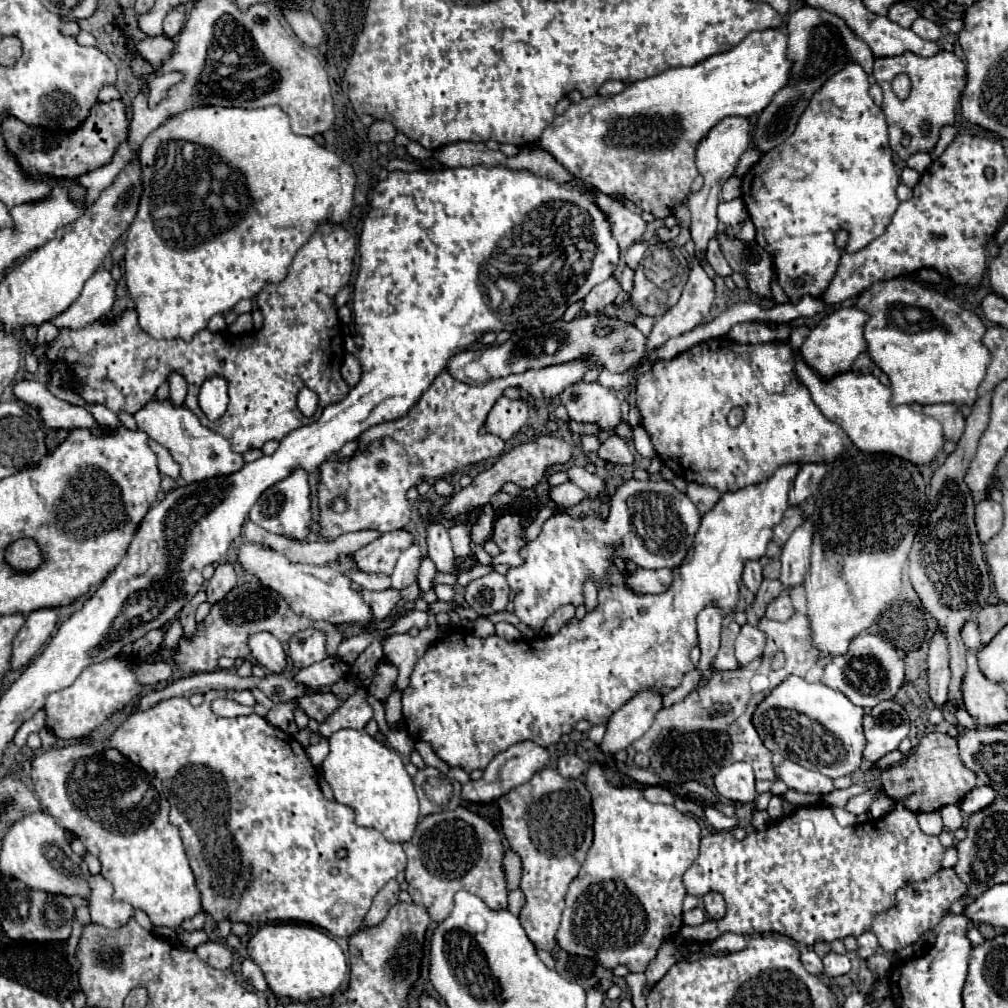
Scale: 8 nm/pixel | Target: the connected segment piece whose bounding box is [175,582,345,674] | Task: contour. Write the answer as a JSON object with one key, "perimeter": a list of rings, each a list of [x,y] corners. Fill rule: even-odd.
{"perimeter":[[[245,582],[235,586],[225,600],[219,600],[215,606],[211,606],[209,616],[197,624],[195,636],[193,638],[181,638],[179,640],[179,652],[175,652],[175,660],[181,670],[189,674],[197,672],[211,672],[217,668],[217,660],[221,656],[229,658],[247,658],[249,656],[249,646],[247,646],[247,636],[267,630],[281,642],[287,642],[295,632],[301,632],[305,628],[317,628],[327,634],[327,652],[335,656],[337,646],[345,640],[343,630],[337,624],[331,622],[315,622],[309,618],[303,618],[295,614],[283,596],[279,596],[275,590],[259,584],[259,582]]]}

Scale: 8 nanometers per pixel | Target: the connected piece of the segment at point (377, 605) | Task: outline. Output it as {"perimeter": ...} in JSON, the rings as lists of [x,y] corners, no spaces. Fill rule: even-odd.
{"perimeter":[[[355,582],[351,584],[351,588],[357,590],[369,606],[373,606],[373,610],[375,610],[375,620],[377,620],[377,622],[381,622],[383,618],[387,618],[389,612],[401,602],[399,590],[393,590],[393,588],[391,588],[391,590],[383,590],[383,592],[369,592],[369,590],[361,588],[361,586],[355,584]],[[389,606],[391,606],[391,608],[389,608]]]}

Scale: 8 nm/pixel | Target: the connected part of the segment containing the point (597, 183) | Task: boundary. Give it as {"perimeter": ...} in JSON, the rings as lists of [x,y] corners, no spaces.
{"perimeter":[[[779,30],[751,32],[729,52],[715,54],[695,66],[671,68],[657,76],[627,84],[627,88],[615,96],[597,94],[569,104],[561,116],[553,118],[531,148],[549,152],[573,176],[583,178],[603,194],[621,194],[641,210],[663,220],[673,214],[673,210],[691,192],[691,184],[699,174],[695,168],[695,148],[699,140],[727,116],[751,118],[759,114],[787,84],[789,72],[791,62],[787,60],[787,36]]]}

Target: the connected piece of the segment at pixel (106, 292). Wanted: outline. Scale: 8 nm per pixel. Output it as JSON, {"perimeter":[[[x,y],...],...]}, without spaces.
{"perimeter":[[[97,270],[87,282],[81,296],[59,316],[51,320],[59,330],[83,328],[109,314],[115,302],[115,282],[107,270]]]}

